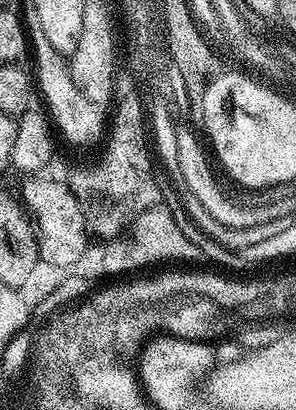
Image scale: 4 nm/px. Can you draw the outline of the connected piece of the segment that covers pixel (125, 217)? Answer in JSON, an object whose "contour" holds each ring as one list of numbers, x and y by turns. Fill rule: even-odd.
{"contour":[[124,103,124,111,114,111,110,119,110,130,103,144,104,156,97,163,89,167,76,167,66,176,68,190,80,205,80,212,84,214,84,225,89,236,100,241,119,239,135,223,140,215,151,210,161,202,162,189,155,184,153,156,147,137,140,139,140,111,136,111,136,103]]}

